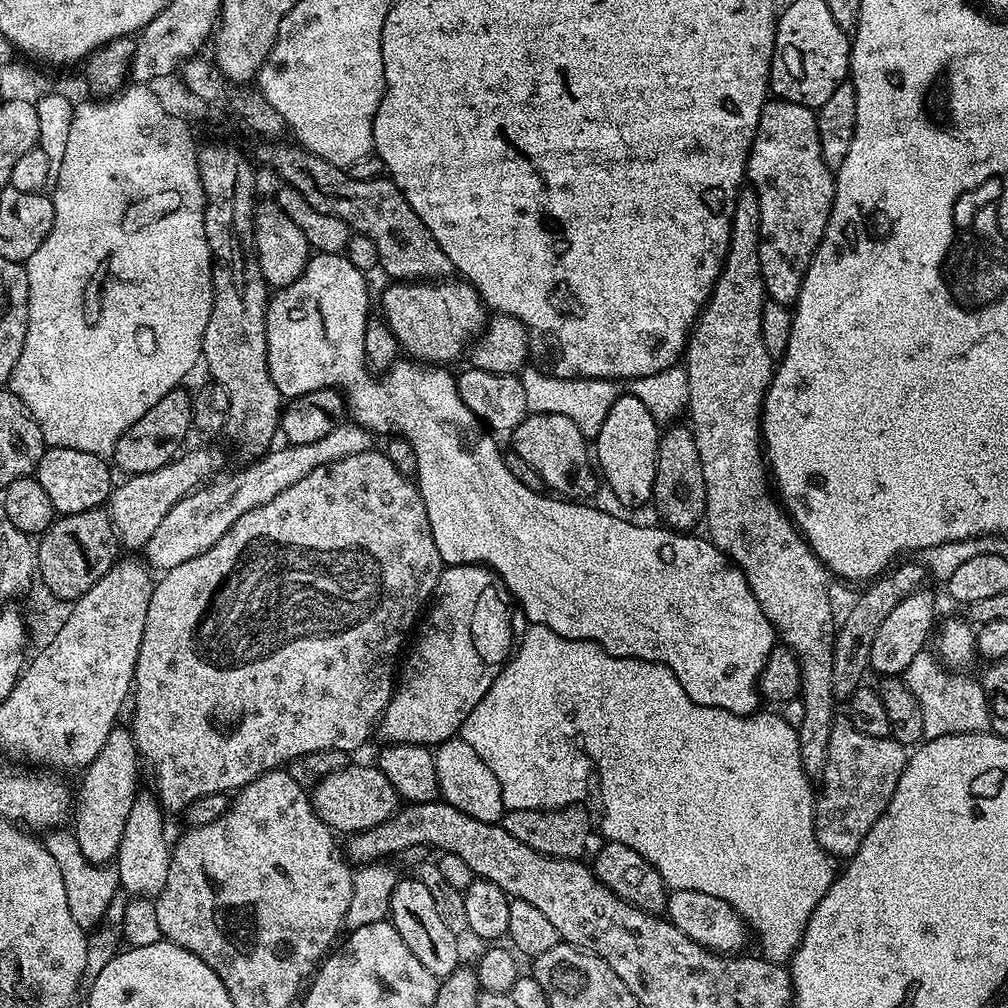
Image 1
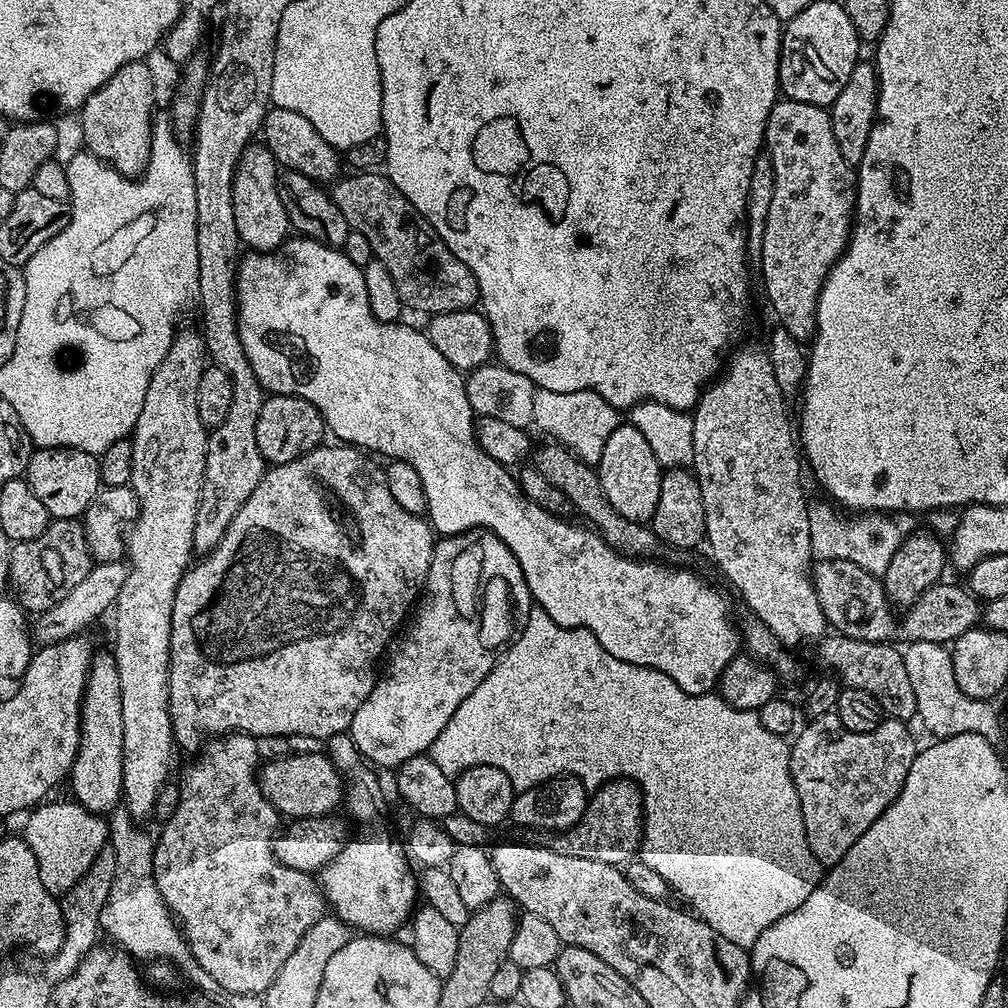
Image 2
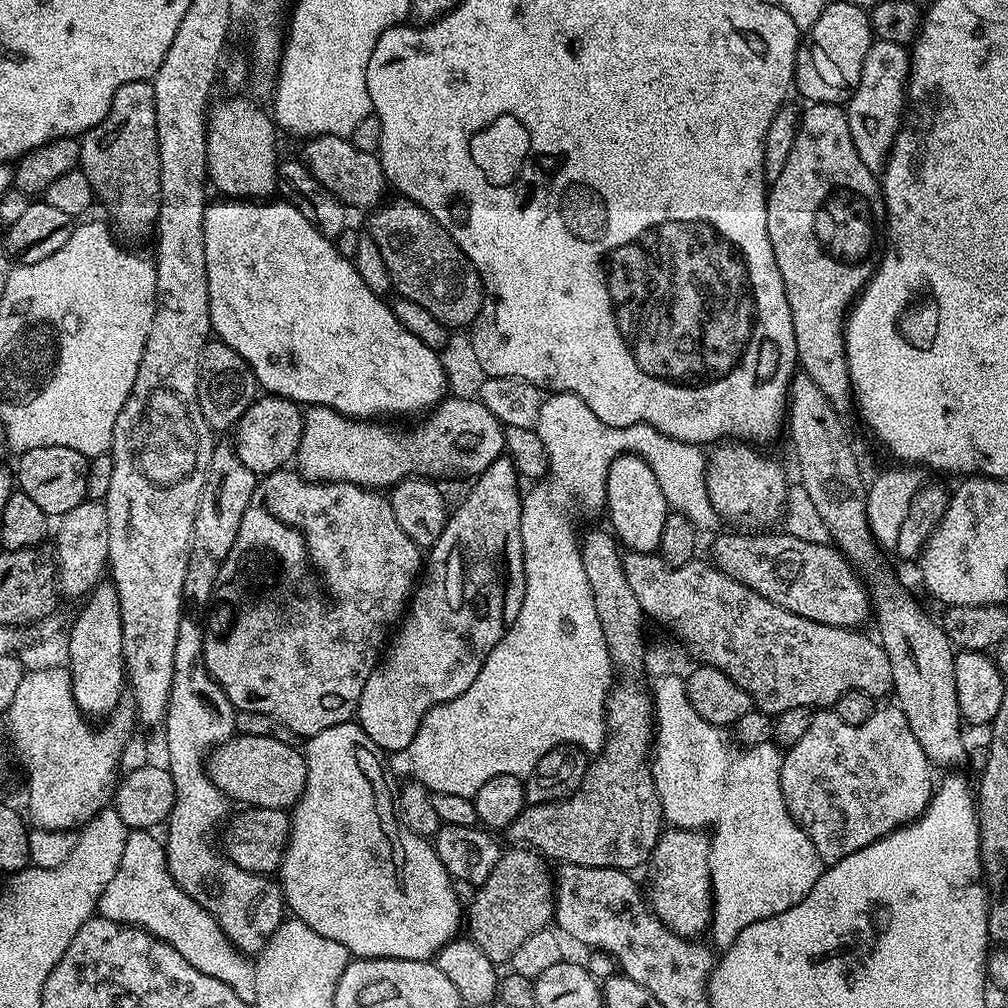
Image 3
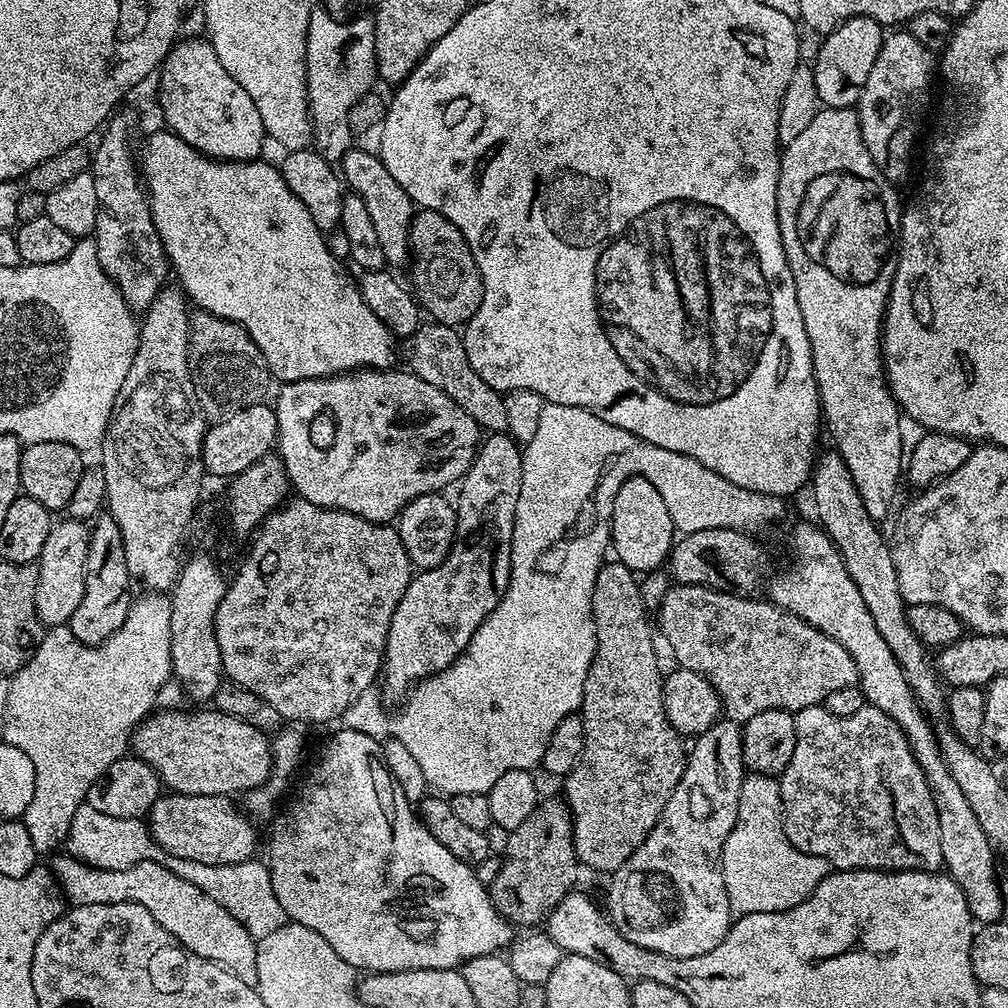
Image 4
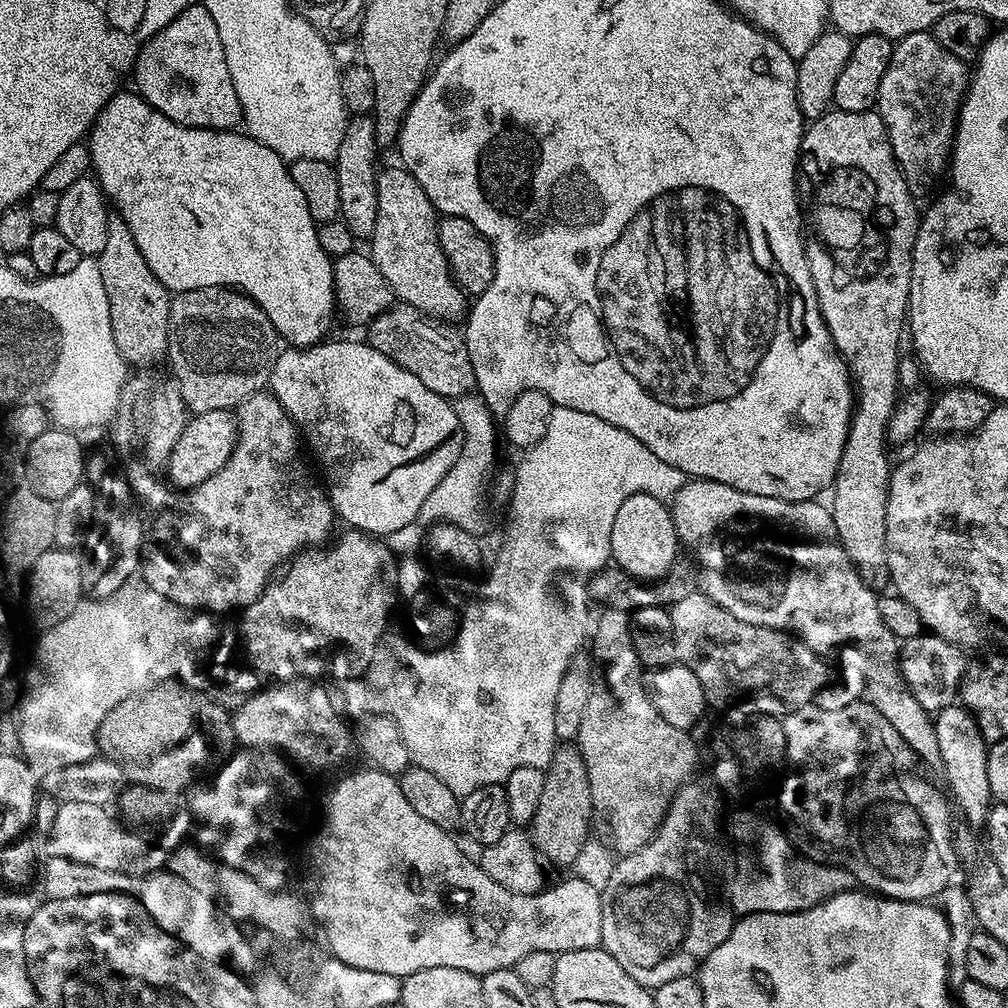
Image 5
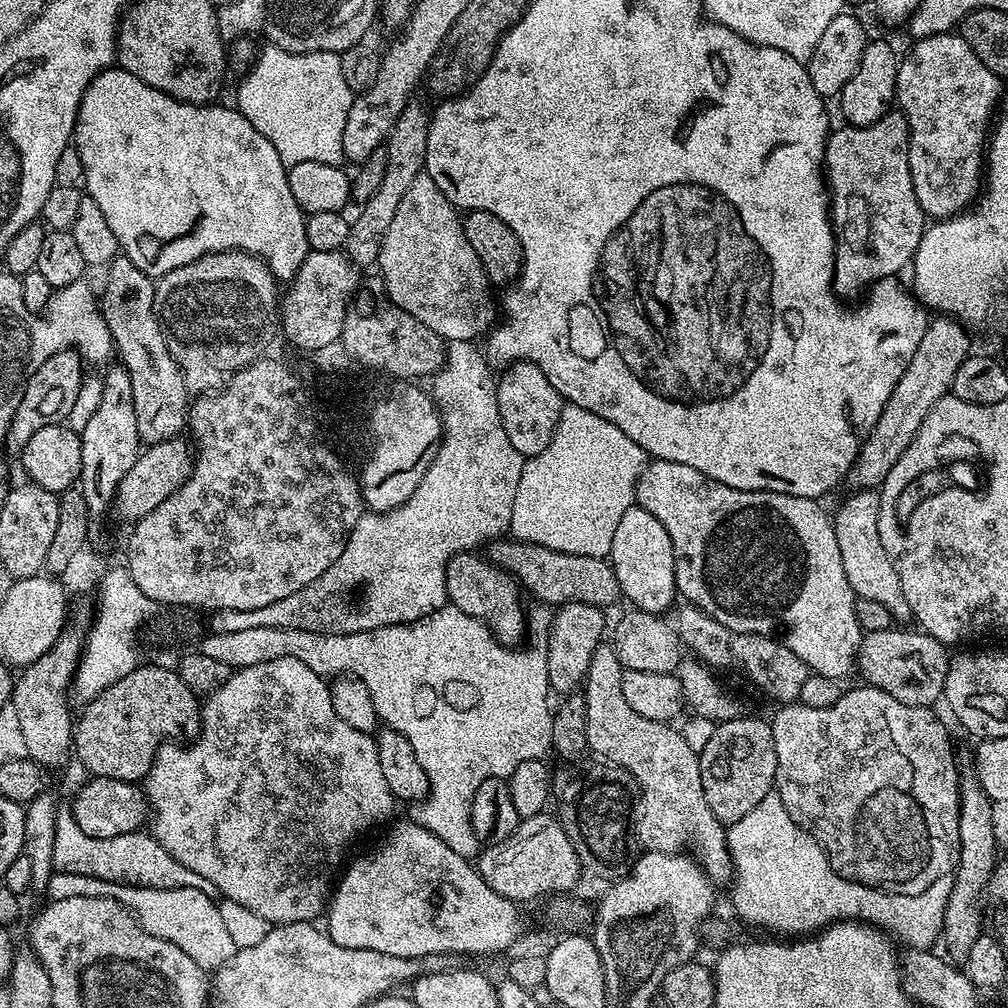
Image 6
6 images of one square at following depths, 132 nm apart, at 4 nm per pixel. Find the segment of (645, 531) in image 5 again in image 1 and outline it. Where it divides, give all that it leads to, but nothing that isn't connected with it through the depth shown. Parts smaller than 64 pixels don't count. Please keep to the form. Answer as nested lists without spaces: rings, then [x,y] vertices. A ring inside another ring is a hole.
[[[621,394],[617,396],[614,406],[610,406],[594,438],[594,460],[603,483],[604,480],[608,483],[618,503],[636,508],[652,500],[661,433],[661,425],[657,424],[650,410],[642,406],[639,395]]]

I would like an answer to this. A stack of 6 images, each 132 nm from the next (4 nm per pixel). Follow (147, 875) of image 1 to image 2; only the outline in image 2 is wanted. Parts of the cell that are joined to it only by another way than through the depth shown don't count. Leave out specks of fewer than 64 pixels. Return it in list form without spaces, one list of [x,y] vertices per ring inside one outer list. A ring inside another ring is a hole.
[[[177,331],[172,339],[170,350],[166,358],[154,370],[150,378],[150,386],[146,390],[146,402],[142,402],[142,414],[138,414],[138,422],[130,433],[132,441],[132,479],[130,487],[136,493],[140,503],[140,517],[136,519],[134,527],[129,531],[126,537],[126,560],[130,565],[128,577],[118,594],[114,605],[116,612],[116,648],[114,655],[116,665],[118,666],[118,682],[122,686],[122,744],[124,746],[124,758],[122,760],[122,786],[124,787],[123,801],[128,812],[138,822],[144,822],[144,819],[155,813],[156,803],[160,797],[160,792],[165,784],[169,783],[172,772],[172,752],[174,753],[174,741],[172,739],[172,715],[168,709],[168,679],[170,678],[170,658],[172,657],[172,611],[174,610],[174,594],[182,582],[184,573],[188,571],[194,560],[192,543],[194,542],[194,526],[198,518],[198,502],[202,494],[202,482],[204,481],[204,471],[206,470],[206,450],[208,449],[209,429],[204,427],[202,418],[198,418],[198,378],[202,378],[206,367],[206,353],[204,351],[204,337],[199,331],[184,332]]]

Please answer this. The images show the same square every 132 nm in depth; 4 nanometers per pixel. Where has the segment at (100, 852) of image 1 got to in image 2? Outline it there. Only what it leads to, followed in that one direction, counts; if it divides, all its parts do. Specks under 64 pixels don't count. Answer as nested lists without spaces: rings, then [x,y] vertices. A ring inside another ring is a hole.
[[[97,651],[92,657],[88,681],[84,687],[84,705],[80,711],[80,753],[70,773],[71,794],[77,804],[99,814],[111,813],[121,803],[122,786],[122,686],[118,682],[118,666],[111,651]]]

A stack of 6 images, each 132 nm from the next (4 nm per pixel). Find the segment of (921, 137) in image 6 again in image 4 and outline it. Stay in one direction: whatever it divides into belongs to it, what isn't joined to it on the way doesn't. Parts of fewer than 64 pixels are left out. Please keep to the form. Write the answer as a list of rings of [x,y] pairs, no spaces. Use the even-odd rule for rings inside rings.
[[[906,30],[889,31],[860,95],[862,140],[878,170],[893,186],[907,178],[908,167],[912,164],[912,147],[920,136],[920,119],[932,96],[932,60],[933,53],[928,52],[918,38]]]

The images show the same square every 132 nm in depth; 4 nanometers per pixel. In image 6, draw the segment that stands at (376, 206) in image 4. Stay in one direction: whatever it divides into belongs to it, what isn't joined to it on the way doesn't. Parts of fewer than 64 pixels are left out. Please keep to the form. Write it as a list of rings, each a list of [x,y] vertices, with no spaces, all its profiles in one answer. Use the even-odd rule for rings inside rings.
[[[421,172],[407,188],[406,194],[402,194],[402,202],[398,202],[394,222],[390,222],[390,230],[386,230],[386,238],[382,242],[379,268],[384,275],[383,291],[388,299],[406,310],[406,314],[418,318],[418,322],[430,326],[430,330],[434,330],[434,334],[441,336],[445,342],[456,339],[475,341],[476,336],[483,337],[497,319],[498,304],[497,301],[496,304],[492,301],[493,285],[478,254],[474,254],[474,246],[466,242],[461,213],[448,201],[446,194],[438,190],[434,178],[430,178],[428,172]]]

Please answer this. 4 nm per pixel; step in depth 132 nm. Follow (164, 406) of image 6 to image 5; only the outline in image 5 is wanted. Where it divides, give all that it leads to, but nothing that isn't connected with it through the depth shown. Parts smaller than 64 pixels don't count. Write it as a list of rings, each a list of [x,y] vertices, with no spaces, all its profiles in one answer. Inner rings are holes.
[[[118,214],[109,215],[106,226],[106,246],[102,246],[98,257],[98,270],[102,274],[102,286],[106,286],[106,298],[110,302],[110,326],[114,330],[114,346],[122,354],[125,365],[136,370],[148,370],[159,360],[165,359],[168,350],[168,319],[172,305],[167,288],[154,278],[154,270],[146,266],[146,258],[142,258],[142,250],[134,242],[134,234],[130,234],[130,226]]]

